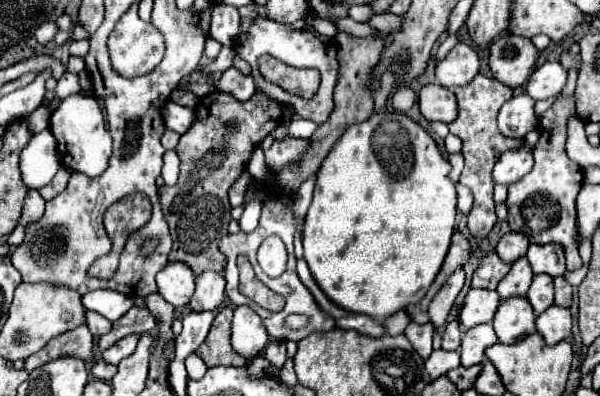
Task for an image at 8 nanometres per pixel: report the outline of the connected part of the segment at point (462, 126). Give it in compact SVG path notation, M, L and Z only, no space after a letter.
M478 74L470 84L454 88L454 94L456 94L456 100L458 100L458 116L456 116L454 122L448 124L448 128L454 136L458 136L462 140L464 170L460 174L460 182L470 186L472 194L474 194L474 206L468 212L468 228L470 228L472 236L482 238L496 224L494 200L492 200L492 192L494 192L492 168L494 168L494 164L496 164L496 160L500 158L502 152L512 150L512 148L520 148L520 146L526 144L526 140L516 140L516 138L502 136L500 130L498 130L498 124L496 124L498 110L502 108L502 104L506 100L512 98L512 88L504 86L502 82L498 82L494 78L486 78L486 76Z

